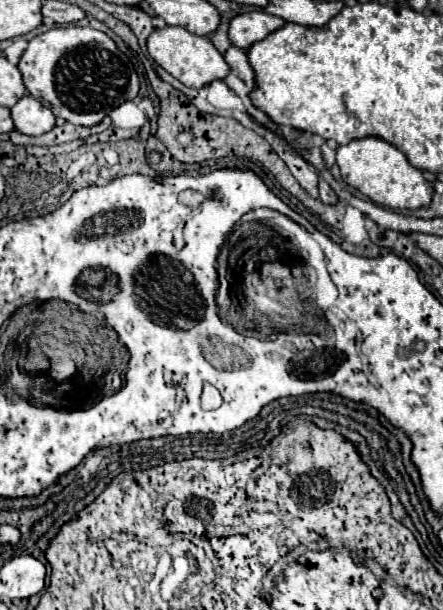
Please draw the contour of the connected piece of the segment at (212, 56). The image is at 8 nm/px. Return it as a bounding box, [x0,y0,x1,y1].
[147,26,229,88]

